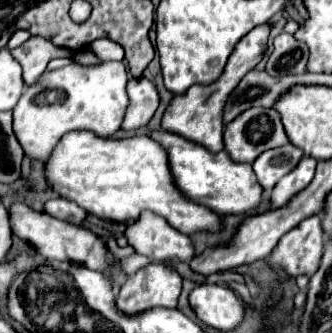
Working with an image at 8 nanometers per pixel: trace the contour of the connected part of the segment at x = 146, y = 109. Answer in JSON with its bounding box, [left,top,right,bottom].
[121,78,159,132]

